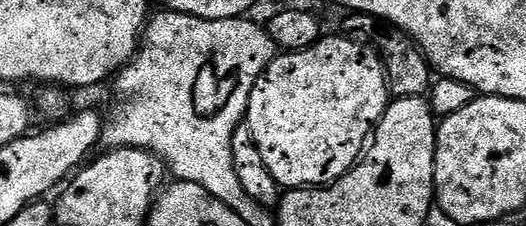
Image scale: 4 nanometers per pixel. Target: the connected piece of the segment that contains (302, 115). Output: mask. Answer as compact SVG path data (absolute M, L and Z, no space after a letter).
M324 35L321 36L319 41L315 41L309 49L281 52L271 61L268 69L254 83L254 91L250 91L246 128L250 131L250 135L258 147L258 155L262 155L262 163L266 163L270 175L274 175L274 179L285 190L319 187L337 181L342 175L349 173L353 165L359 161L360 154L364 152L366 142L371 138L376 124L382 119L384 112L388 110L390 100L388 76L384 73L384 60L380 58L379 52L371 44L357 41L347 35L339 36L328 37L328 35Z

